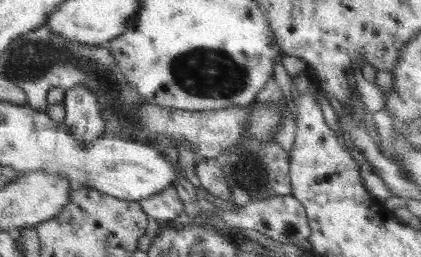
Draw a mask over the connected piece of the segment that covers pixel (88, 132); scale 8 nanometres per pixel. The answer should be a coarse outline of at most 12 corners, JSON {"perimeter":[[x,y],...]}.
{"perimeter":[[66,89],[62,122],[81,146],[108,134],[99,99]]}

